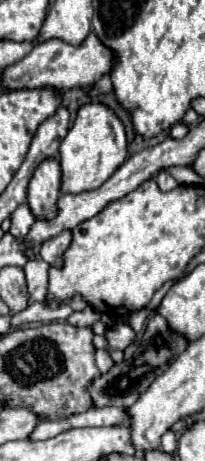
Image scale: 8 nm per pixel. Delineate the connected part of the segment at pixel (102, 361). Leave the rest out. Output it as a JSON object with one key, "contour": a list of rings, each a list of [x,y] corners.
{"contour":[[[96,349],[96,365],[98,365],[100,373],[108,373],[112,369],[114,361],[112,361],[108,349]]]}

